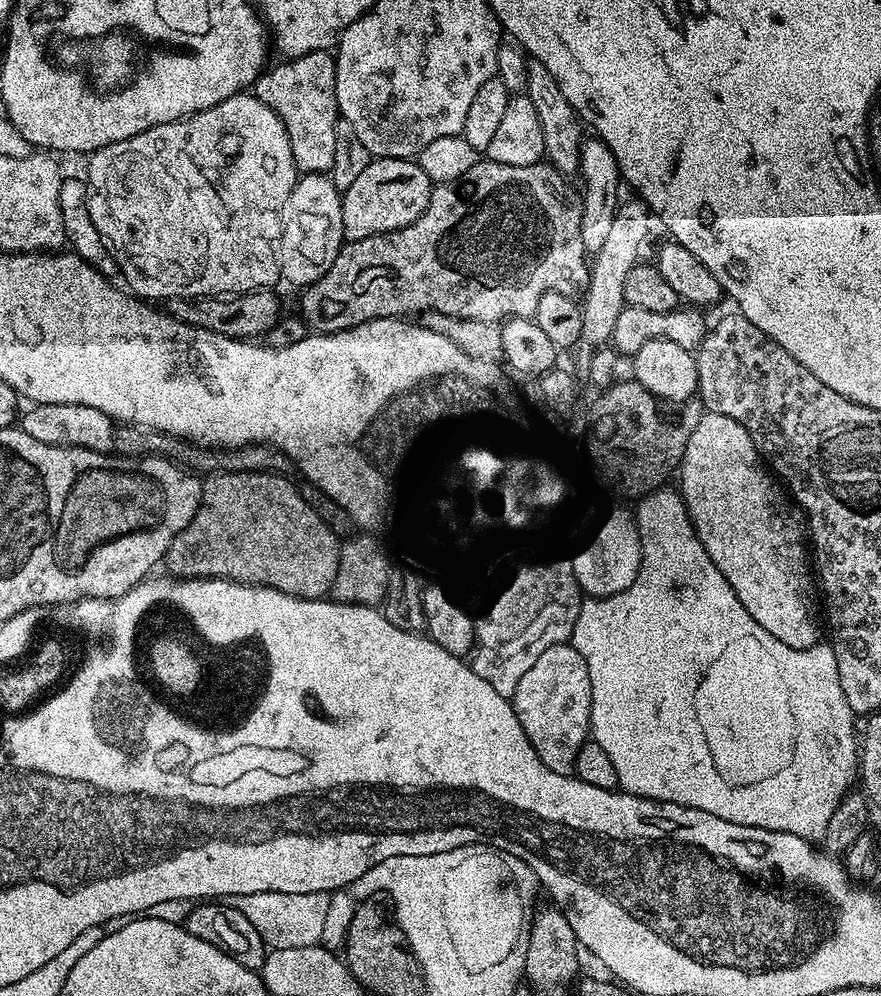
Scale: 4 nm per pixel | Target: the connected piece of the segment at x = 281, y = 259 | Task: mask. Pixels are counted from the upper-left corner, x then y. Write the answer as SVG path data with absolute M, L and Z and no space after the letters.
M323 173L301 175L283 203L280 211L280 236L276 257L280 277L297 288L305 288L320 280L322 274L333 265L345 239L342 230L341 193L331 177Z

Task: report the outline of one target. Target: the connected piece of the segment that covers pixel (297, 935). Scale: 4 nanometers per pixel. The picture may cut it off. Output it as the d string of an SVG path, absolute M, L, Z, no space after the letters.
M270 891L262 894L240 895L233 899L234 908L241 910L271 949L312 947L320 943L323 923L326 922L330 894L315 891L314 894L282 894Z

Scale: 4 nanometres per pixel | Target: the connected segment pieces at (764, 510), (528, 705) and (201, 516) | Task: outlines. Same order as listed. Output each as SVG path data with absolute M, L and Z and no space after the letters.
M705 411L704 415L700 417L698 426L694 426L694 434L690 434L690 442L686 442L686 454L678 469L679 476L678 491L684 498L684 504L688 508L688 517L692 519L694 530L702 542L706 554L710 554L710 562L714 562L714 566L718 566L718 570L722 570L722 578L726 578L726 582L730 582L730 590L734 590L734 594L738 594L738 602L742 602L742 606L746 606L746 614L750 614L750 618L754 618L754 622L758 622L758 626L762 626L762 630L774 634L774 638L778 638L778 642L786 642L786 646L791 648L812 648L821 643L822 608L818 603L818 584L810 571L810 552L805 541L804 544L800 541L800 532L802 536L801 517L798 515L793 501L786 495L785 489L770 475L769 469L766 467L760 451L754 446L748 431L738 422L734 422L734 418L726 418L726 414Z
M571 643L550 646L550 650L541 654L538 662L522 674L510 699L512 708L518 714L518 722L522 722L522 730L530 746L534 746L538 758L542 758L550 770L563 776L569 775L575 769L578 750L582 750L590 736L592 695L586 658L582 658Z
M217 472L209 475L200 485L200 505L186 530L170 542L168 552L162 561L176 578L215 578L218 580L234 580L237 584L255 584L261 588L273 588L282 594L297 596L302 600L318 600L327 597L332 591L332 583L338 574L338 558L340 557L341 541L328 528L314 509L302 500L298 487L291 484L288 476L277 476L275 472Z

